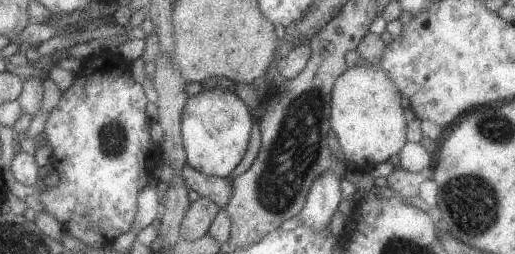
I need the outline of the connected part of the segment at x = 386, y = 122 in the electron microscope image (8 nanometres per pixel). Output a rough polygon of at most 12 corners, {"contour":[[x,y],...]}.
{"contour":[[379,64],[337,78],[330,124],[349,169],[401,153],[408,122]]}

